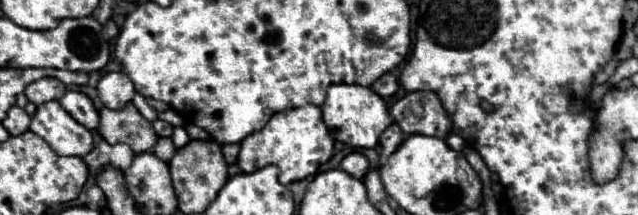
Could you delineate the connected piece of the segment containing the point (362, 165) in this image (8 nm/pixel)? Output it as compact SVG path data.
M353 151L353 153L345 155L345 159L341 161L341 169L347 171L349 175L353 175L355 179L363 179L367 169L369 169L369 161L367 161L367 157L363 153Z

